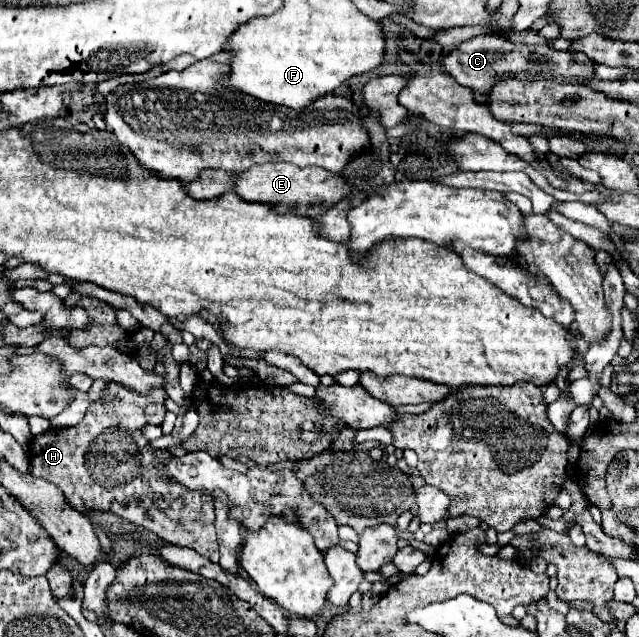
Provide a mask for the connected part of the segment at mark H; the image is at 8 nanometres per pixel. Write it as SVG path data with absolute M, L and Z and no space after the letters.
M108 383L108 389L108 395L114 399L92 403L82 423L66 429L50 429L34 437L30 445L32 475L60 487L68 503L82 513L116 513L134 525L154 531L172 545L190 547L210 561L218 561L212 501L178 483L160 479L156 463L168 459L170 453L152 449L142 437L142 427L146 423L144 407L148 403L164 403L166 391L152 389L152 393L140 395L132 393L132 389L114 387L112 383Z

